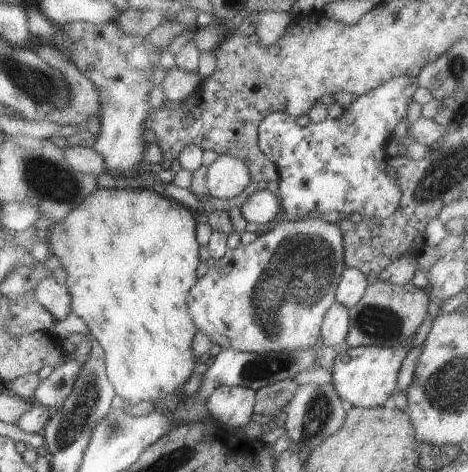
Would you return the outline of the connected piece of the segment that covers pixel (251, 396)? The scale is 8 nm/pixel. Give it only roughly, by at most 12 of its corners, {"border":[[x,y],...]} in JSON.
{"border":[[218,386],[206,402],[223,426],[251,422],[256,391]]}

